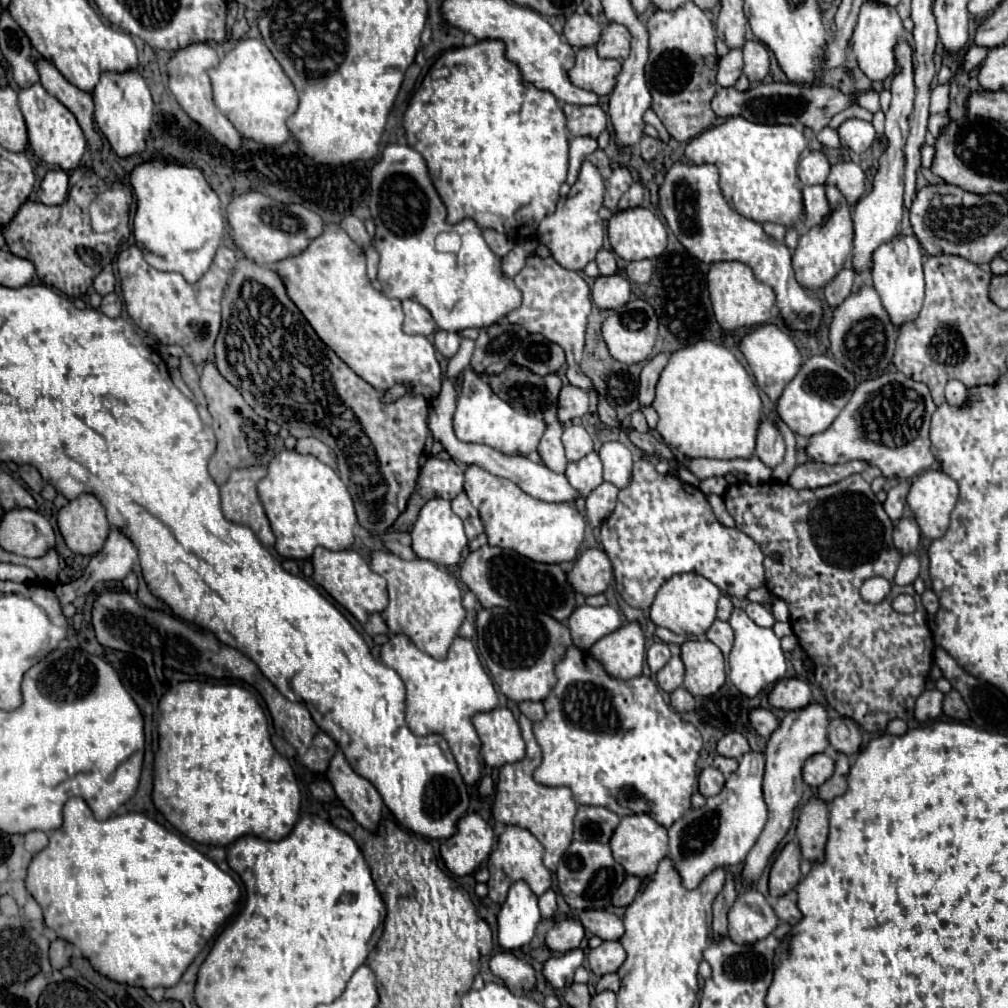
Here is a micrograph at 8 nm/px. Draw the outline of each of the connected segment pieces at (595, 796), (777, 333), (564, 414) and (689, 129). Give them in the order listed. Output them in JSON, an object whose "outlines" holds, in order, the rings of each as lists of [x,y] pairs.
{"outlines":[[[[571,645],[565,657],[555,665],[557,685],[543,701],[545,719],[533,723],[537,729],[537,743],[543,751],[543,761],[535,769],[533,777],[541,785],[563,785],[573,791],[579,805],[591,803],[601,807],[611,807],[619,817],[631,813],[647,813],[659,825],[671,827],[687,809],[695,787],[695,763],[703,747],[701,733],[691,723],[683,721],[677,711],[663,701],[657,683],[639,675],[633,679],[615,679],[603,665],[583,651]]],[[[763,325],[757,327],[753,333],[749,333],[747,337],[743,337],[741,341],[741,351],[757,379],[757,385],[763,393],[769,395],[771,401],[777,401],[783,393],[783,389],[787,387],[787,383],[797,375],[799,367],[801,367],[801,353],[795,347],[795,343],[791,341],[791,337],[777,329],[775,325]]],[[[565,385],[559,393],[557,403],[557,419],[561,423],[571,423],[571,419],[581,419],[589,409],[589,397],[583,389]]],[[[689,1],[675,11],[655,11],[647,21],[647,29],[649,61],[645,65],[645,77],[653,95],[653,111],[673,139],[689,141],[691,137],[709,129],[715,121],[715,113],[709,107],[717,91],[713,25],[707,15]]]]}

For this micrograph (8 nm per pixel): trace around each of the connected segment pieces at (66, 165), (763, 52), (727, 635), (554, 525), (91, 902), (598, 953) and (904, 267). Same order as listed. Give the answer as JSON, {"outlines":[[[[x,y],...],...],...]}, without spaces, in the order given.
{"outlines":[[[[35,83],[27,89],[19,91],[19,107],[27,123],[29,131],[29,145],[33,151],[47,163],[59,165],[63,171],[73,171],[81,165],[85,153],[85,137],[75,119],[75,115],[61,105],[53,95],[49,95],[41,83]]],[[[745,41],[743,45],[745,67],[743,73],[751,83],[759,83],[769,73],[769,53],[761,41]]],[[[715,621],[711,627],[709,627],[709,631],[705,633],[705,637],[711,641],[711,643],[715,643],[721,651],[723,651],[723,655],[729,655],[729,651],[731,651],[731,645],[733,645],[733,629],[731,629],[731,625],[727,623],[727,621]]],[[[471,465],[465,473],[465,493],[475,509],[479,509],[491,545],[519,551],[519,555],[539,563],[575,561],[583,541],[585,521],[573,503],[543,503],[531,499],[531,495],[523,493],[513,481],[491,475],[477,465]]],[[[71,797],[65,803],[63,825],[49,833],[49,845],[43,851],[39,851],[33,857],[33,861],[29,863],[25,885],[27,885],[27,891],[35,897],[35,901],[43,907],[45,925],[49,929],[53,929],[61,939],[79,947],[81,953],[89,959],[89,963],[93,965],[93,969],[97,973],[109,977],[111,981],[127,983],[127,985],[135,985],[135,987],[145,987],[145,989],[177,985],[177,981],[181,979],[185,969],[191,965],[191,961],[197,957],[197,953],[217,933],[217,929],[223,925],[223,921],[233,913],[233,909],[239,901],[239,895],[241,895],[239,885],[227,873],[223,873],[211,859],[201,855],[195,847],[185,843],[180,835],[161,827],[159,823],[155,823],[149,817],[137,812],[129,812],[124,815],[109,817],[105,821],[97,821],[81,797]]],[[[603,941],[597,949],[591,949],[587,961],[589,961],[591,971],[601,977],[601,975],[617,971],[621,963],[625,961],[625,957],[627,955],[619,941]]],[[[897,235],[887,243],[881,243],[873,251],[873,265],[871,265],[871,281],[877,289],[883,307],[887,307],[887,313],[891,315],[891,321],[895,325],[901,325],[905,321],[915,319],[919,313],[919,307],[923,305],[923,253],[921,245],[913,235]]]]}

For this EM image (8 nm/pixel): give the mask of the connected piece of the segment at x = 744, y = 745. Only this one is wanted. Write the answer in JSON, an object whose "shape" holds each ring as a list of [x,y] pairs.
{"shape":[[[727,733],[719,739],[717,743],[717,753],[723,757],[733,757],[739,759],[749,751],[749,743],[741,733]]]}

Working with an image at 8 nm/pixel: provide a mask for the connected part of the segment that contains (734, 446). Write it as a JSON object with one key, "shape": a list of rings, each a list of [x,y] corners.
{"shape":[[[699,339],[693,345],[685,345],[673,351],[667,367],[659,377],[657,395],[651,407],[659,415],[657,431],[663,437],[663,441],[671,449],[683,453],[689,459],[697,459],[697,457],[707,457],[707,459],[745,457],[747,459],[755,451],[755,435],[761,421],[759,389],[749,377],[749,373],[745,371],[745,367],[723,345],[717,345],[707,339]]]}

